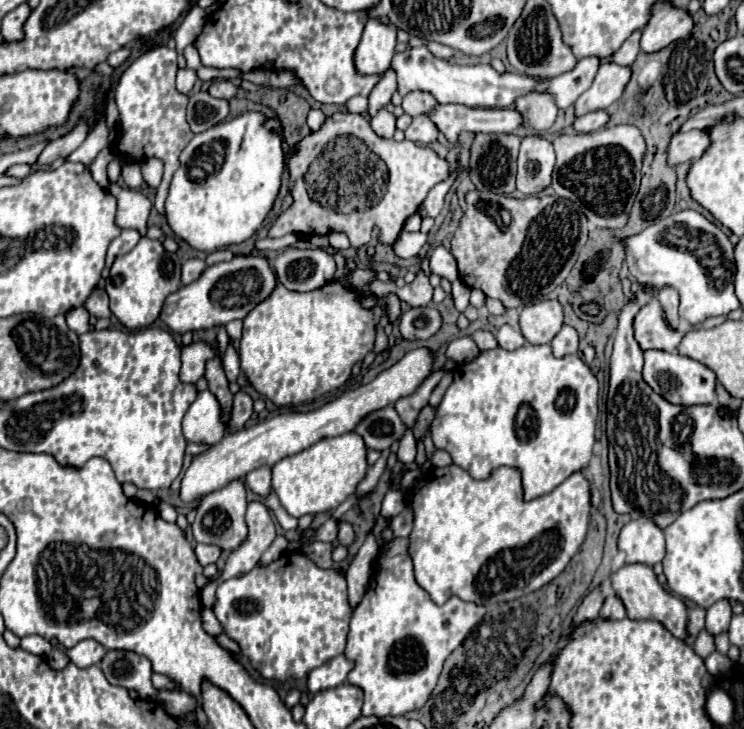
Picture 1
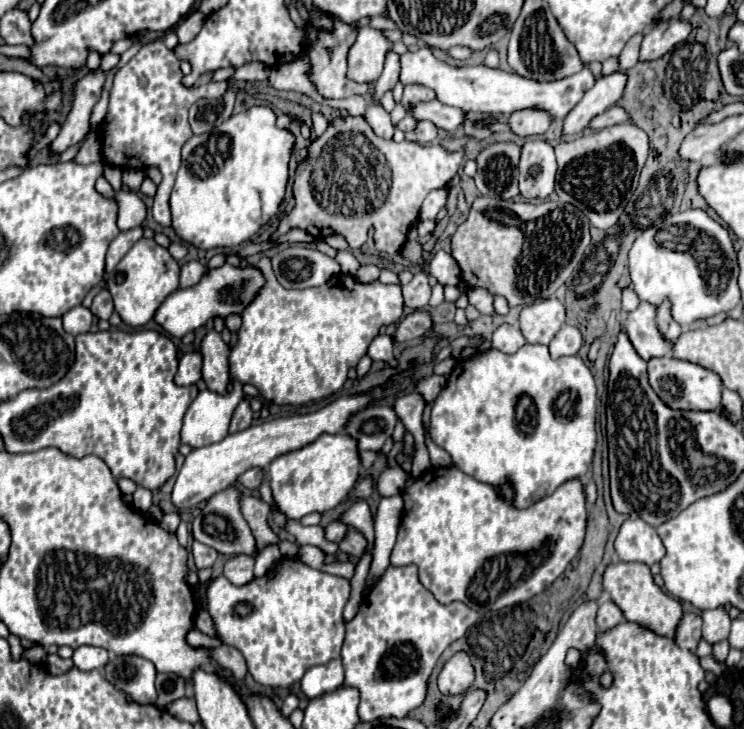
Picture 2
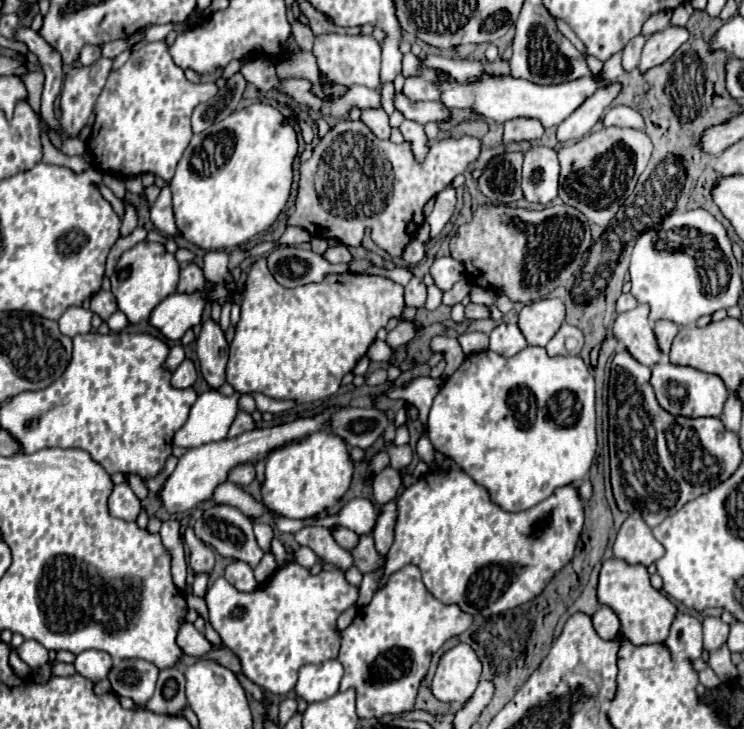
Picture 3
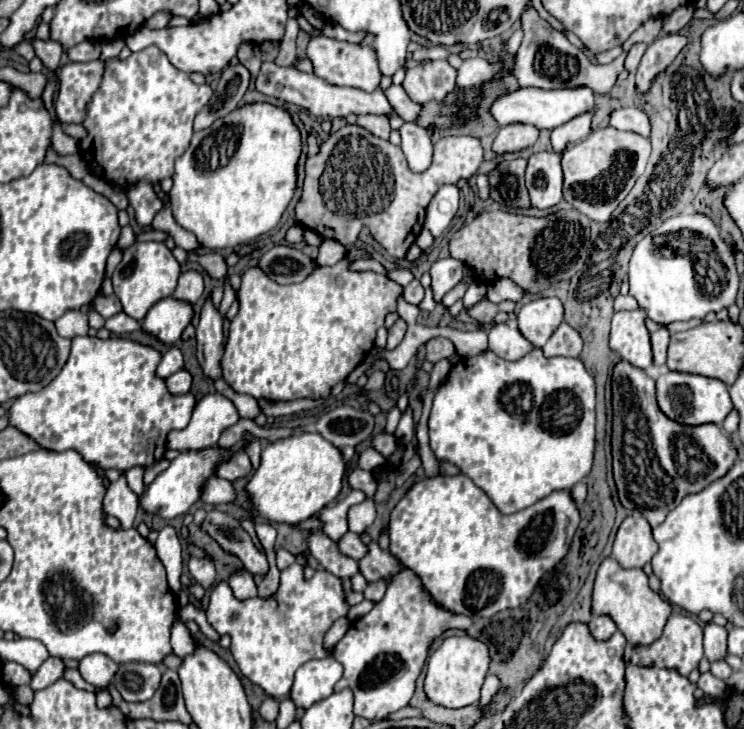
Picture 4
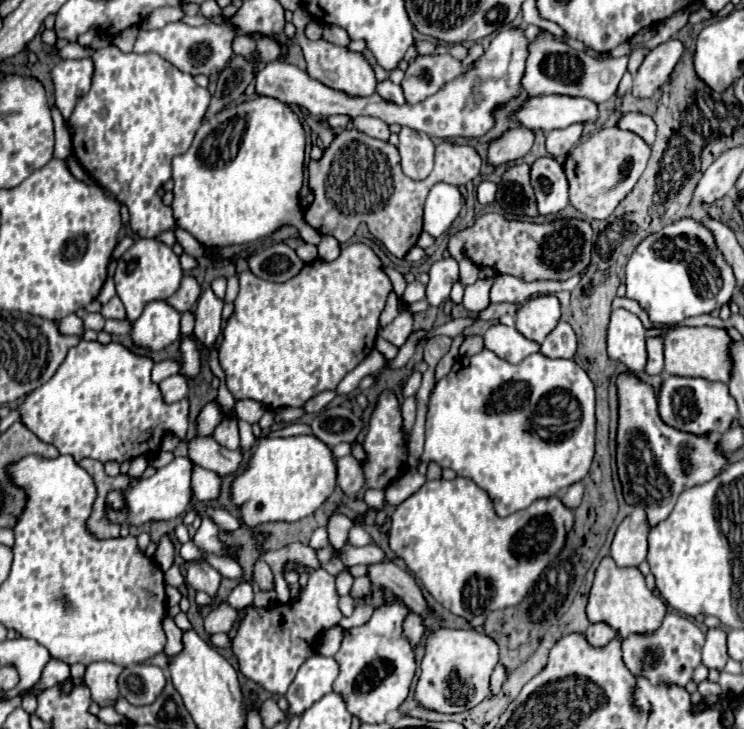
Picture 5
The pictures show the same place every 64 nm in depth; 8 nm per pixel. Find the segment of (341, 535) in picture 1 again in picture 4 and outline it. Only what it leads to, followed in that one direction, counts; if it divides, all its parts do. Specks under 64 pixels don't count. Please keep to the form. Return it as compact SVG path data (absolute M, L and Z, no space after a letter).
M376 540L366 544L366 548L368 548L368 552L364 558L358 560L358 566L360 566L360 574L368 582L376 582L378 578L390 580L396 572L400 572L402 566L396 564L396 560L390 556L388 550L380 550Z

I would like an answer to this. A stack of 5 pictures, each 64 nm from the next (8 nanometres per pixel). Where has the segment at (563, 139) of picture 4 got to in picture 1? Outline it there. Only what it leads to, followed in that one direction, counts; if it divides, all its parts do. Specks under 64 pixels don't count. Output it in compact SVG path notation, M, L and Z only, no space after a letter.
M604 60L592 86L576 100L576 116L592 110L604 110L610 104L614 104L622 96L630 80L630 74L630 66L620 66L616 62Z

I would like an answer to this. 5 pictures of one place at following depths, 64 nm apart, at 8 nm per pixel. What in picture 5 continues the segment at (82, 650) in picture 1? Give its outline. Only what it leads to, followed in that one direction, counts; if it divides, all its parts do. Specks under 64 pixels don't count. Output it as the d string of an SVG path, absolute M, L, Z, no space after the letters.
M98 660L90 662L84 672L84 682L92 692L92 700L98 702L100 706L112 706L112 700L118 696L118 686L116 678L122 672L122 666Z

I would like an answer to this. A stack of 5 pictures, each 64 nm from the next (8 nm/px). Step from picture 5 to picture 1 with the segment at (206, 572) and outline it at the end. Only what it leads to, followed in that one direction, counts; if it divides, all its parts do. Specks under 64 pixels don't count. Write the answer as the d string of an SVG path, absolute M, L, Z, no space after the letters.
M196 544L194 550L196 550L196 556L198 556L202 566L214 564L220 558L220 552L222 552L222 548L214 546L214 544Z

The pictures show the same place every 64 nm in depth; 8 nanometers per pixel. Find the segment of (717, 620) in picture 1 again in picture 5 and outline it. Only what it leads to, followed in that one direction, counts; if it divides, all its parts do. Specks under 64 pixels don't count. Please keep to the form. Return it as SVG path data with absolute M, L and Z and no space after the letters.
M708 628L706 632L706 644L702 650L702 662L708 668L722 670L728 660L726 652L726 632L722 628Z

